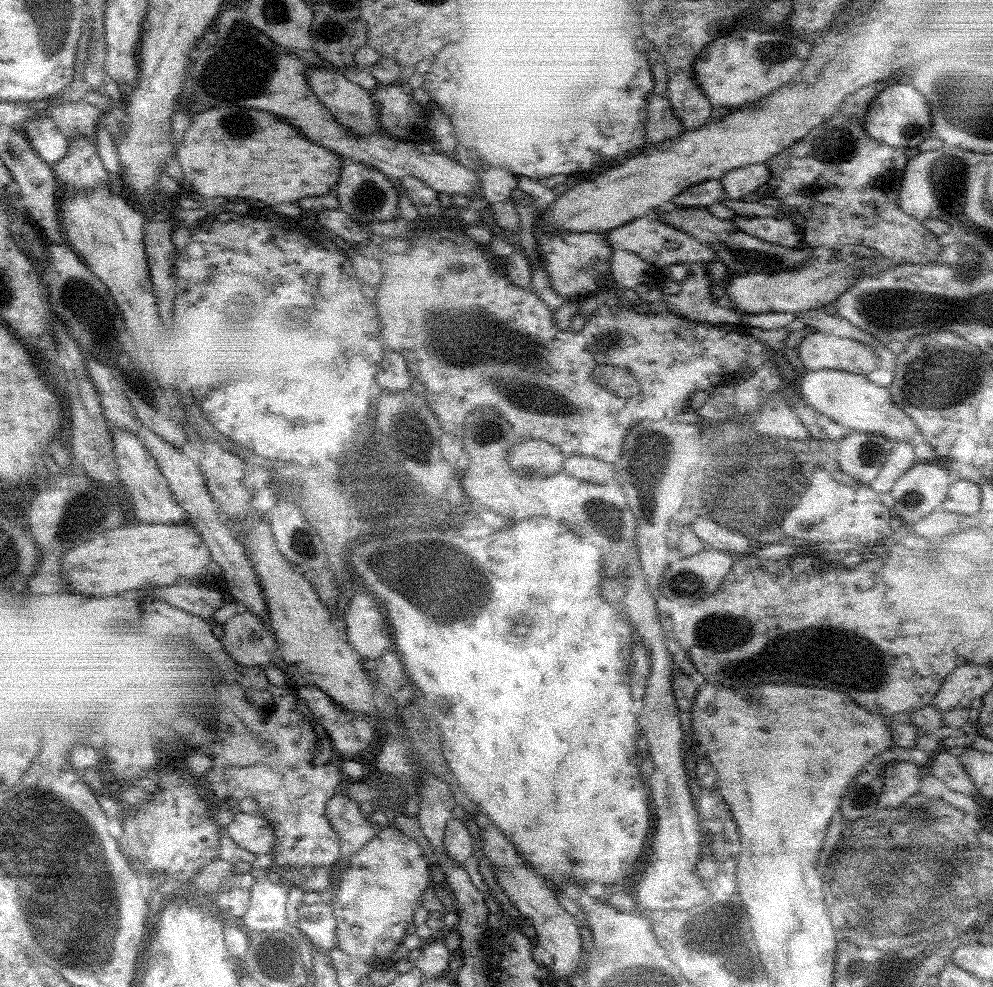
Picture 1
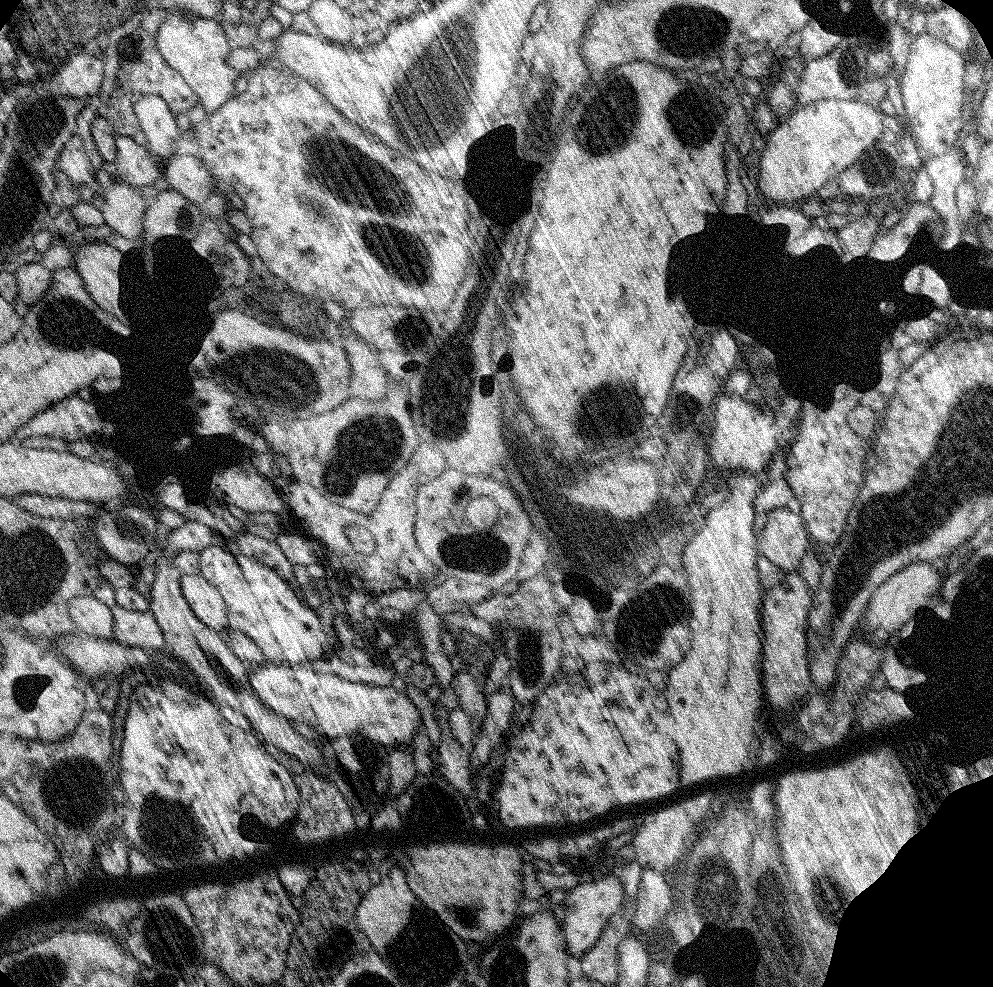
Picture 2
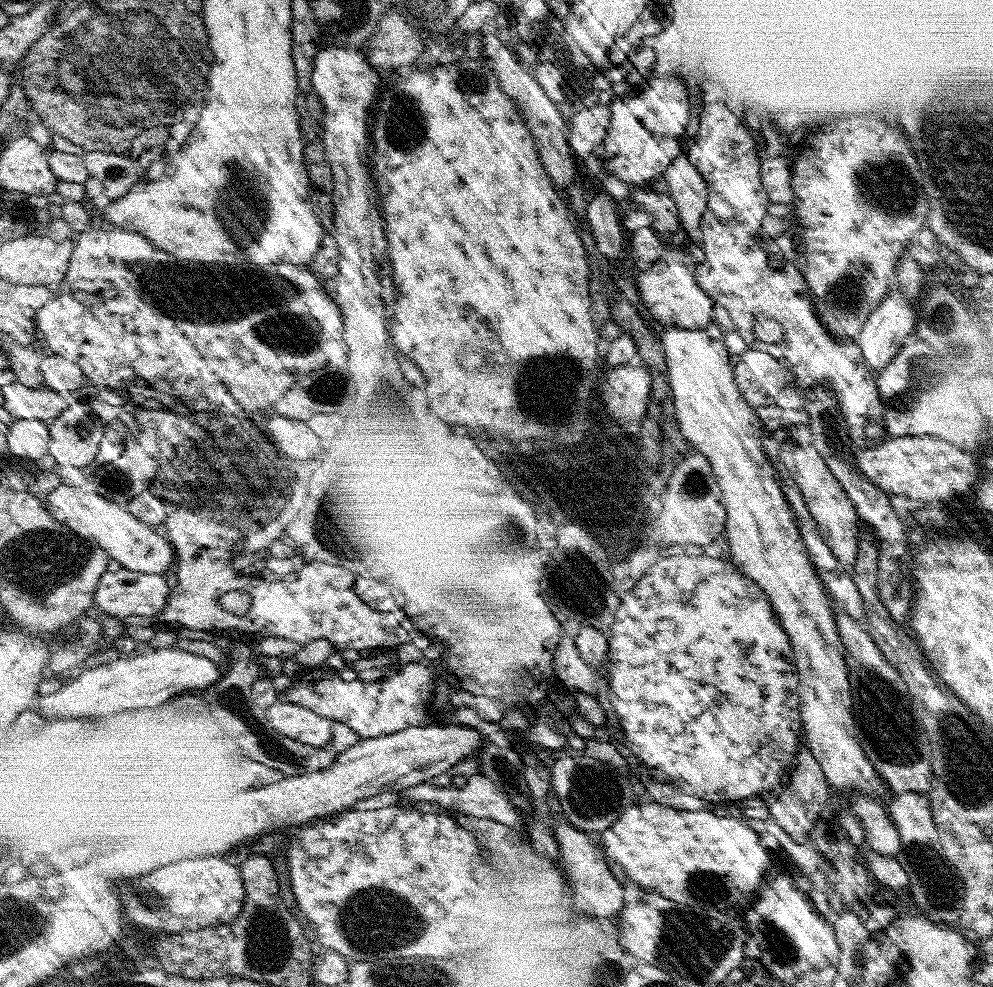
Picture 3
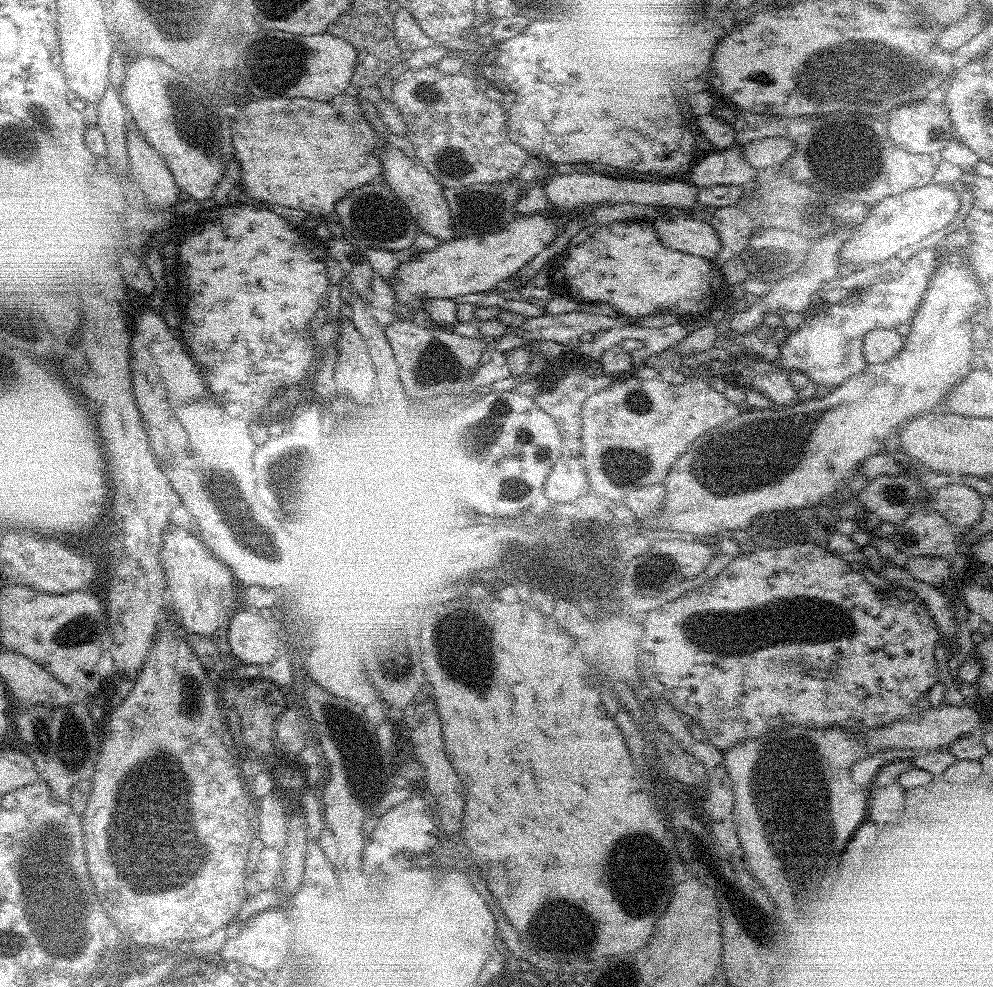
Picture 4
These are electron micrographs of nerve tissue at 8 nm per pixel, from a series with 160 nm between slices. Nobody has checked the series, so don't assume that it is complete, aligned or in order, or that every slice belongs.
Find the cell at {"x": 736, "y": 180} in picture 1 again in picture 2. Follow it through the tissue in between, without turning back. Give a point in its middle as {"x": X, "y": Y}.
{"x": 92, "y": 617}

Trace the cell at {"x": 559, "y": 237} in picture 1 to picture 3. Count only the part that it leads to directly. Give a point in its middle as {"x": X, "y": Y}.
{"x": 390, "y": 705}

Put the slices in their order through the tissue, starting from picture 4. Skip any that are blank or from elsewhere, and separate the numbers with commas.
4, 2, 3, 1

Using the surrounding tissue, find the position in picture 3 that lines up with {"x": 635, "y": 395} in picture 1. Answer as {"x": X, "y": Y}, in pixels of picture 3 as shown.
{"x": 348, "y": 577}

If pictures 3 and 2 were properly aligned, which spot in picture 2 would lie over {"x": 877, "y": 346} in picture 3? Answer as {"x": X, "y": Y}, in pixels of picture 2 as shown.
{"x": 904, "y": 580}

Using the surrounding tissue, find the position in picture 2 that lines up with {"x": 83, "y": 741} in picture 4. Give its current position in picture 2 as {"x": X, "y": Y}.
{"x": 981, "y": 563}

